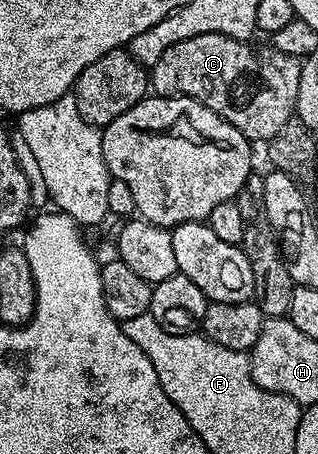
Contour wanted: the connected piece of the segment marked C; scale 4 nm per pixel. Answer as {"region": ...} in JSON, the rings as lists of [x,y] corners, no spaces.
{"region":[[[200,34],[196,38],[184,38],[184,42],[168,46],[168,50],[160,54],[160,62],[149,69],[149,87],[156,96],[190,96],[208,110],[223,116],[232,126],[236,126],[236,130],[244,133],[247,140],[268,142],[273,136],[280,134],[280,130],[284,130],[284,126],[291,123],[295,115],[302,66],[297,56],[285,56],[275,52],[270,46],[257,52],[252,45],[253,43],[233,40],[220,34]]]}

